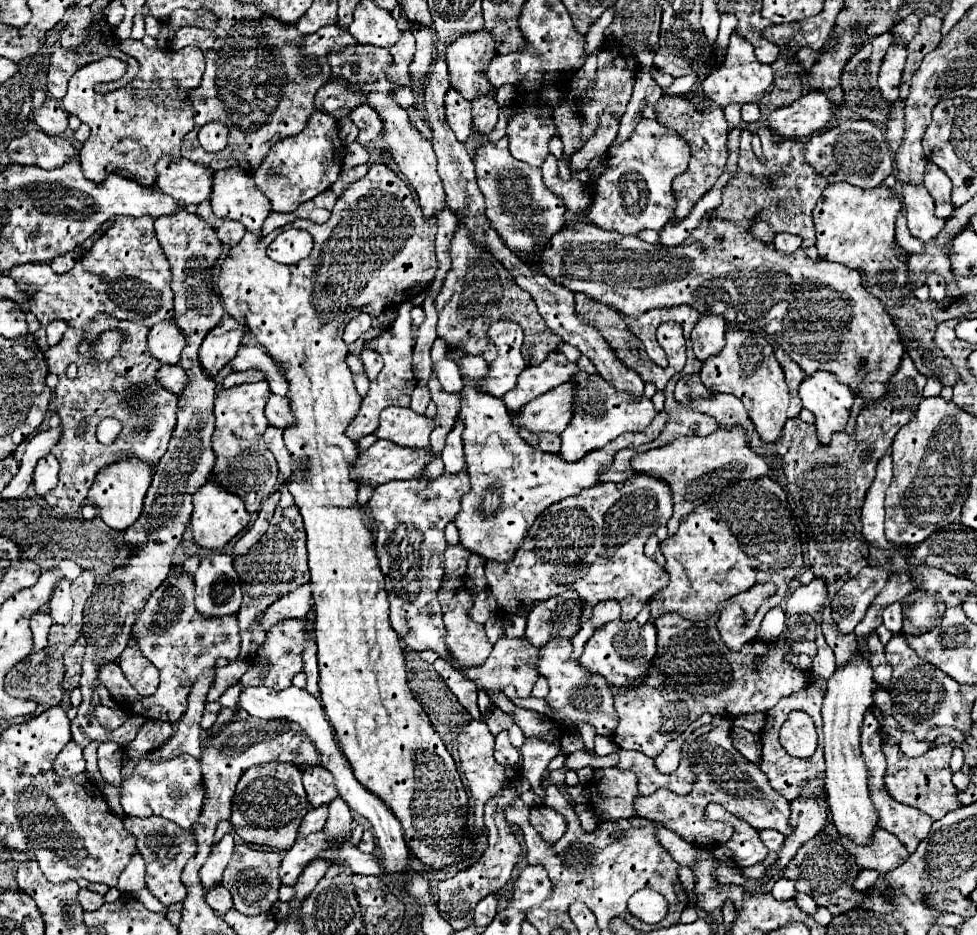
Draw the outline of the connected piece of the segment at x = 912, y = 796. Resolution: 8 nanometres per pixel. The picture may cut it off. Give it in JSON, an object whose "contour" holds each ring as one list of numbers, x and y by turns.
{"contour":[[950,744,935,746,935,750,925,752,921,758,909,758,901,752,900,746,883,746,883,752,887,756,887,774,885,774,885,786,887,792,901,804,913,806,925,814,931,816,931,820,943,818,949,810,955,810,961,806,957,800,957,788,951,782,951,770,949,770,949,758,953,748]]}

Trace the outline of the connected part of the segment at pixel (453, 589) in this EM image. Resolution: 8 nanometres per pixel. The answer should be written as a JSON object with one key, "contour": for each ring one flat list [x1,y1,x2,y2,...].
{"contour":[[449,546,445,550,445,576,443,576,443,584,437,590,437,600,441,602,443,608,443,618,445,618,445,628,447,630,446,644,453,658,459,662,459,666,475,666,485,662,485,658,489,656,489,650,493,648,483,624,477,624,471,620,469,610,473,606,473,594,469,592,469,588,465,588,465,574,467,574,467,558,471,556,471,552,463,546]]}

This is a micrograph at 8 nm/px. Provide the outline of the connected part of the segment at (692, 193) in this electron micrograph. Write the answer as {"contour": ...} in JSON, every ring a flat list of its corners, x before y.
{"contour":[[663,96,661,102,657,102,655,112,657,112,657,120,663,126,669,126,677,134,681,134,691,148,691,160,687,172,677,176,673,182,673,198,677,202,675,216,685,218,693,208,693,204,697,202,697,198,701,198,723,172,723,166,727,162,727,148,725,148,727,122,723,110,717,104,705,104,703,110,695,110,691,102,685,102,681,98,669,98,669,96]]}

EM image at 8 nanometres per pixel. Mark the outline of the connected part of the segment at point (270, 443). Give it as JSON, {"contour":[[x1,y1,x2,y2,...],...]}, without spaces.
{"contour":[[269,426,263,438,265,438,267,448,269,448,269,450,275,454,275,458,277,458,279,472,281,472,283,480,289,480,289,474,291,474,291,470,289,470,289,460,291,460,291,456,289,456,289,452,287,452,285,444,283,444,283,430]]}

